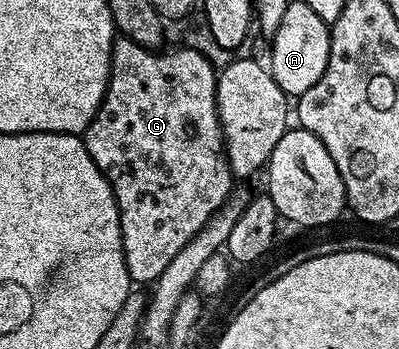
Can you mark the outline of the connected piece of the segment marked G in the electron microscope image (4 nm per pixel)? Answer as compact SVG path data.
M125 37L115 38L110 58L110 80L106 86L102 103L94 115L94 120L86 126L84 132L88 153L92 157L92 161L96 161L96 165L104 173L106 180L109 181L110 188L114 190L114 196L118 202L124 261L130 274L130 282L134 285L155 283L160 277L160 273L164 273L168 261L172 261L172 257L176 257L176 253L180 253L180 249L184 249L184 245L188 245L188 241L192 241L192 237L196 237L196 233L200 233L203 225L220 209L220 205L224 205L224 201L230 198L236 187L234 174L230 171L230 163L226 160L226 142L222 140L222 126L218 116L218 98L216 97L218 88L216 67L213 67L194 47L174 47L171 51L166 50L138 45L136 41Z

